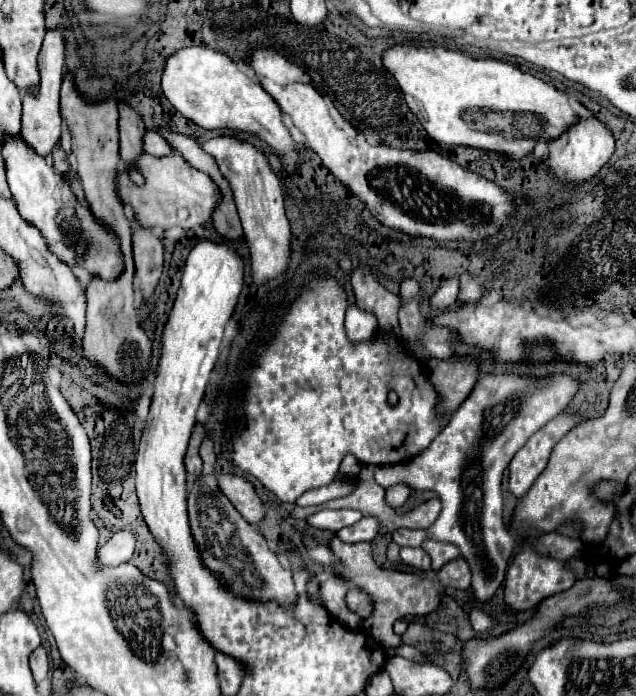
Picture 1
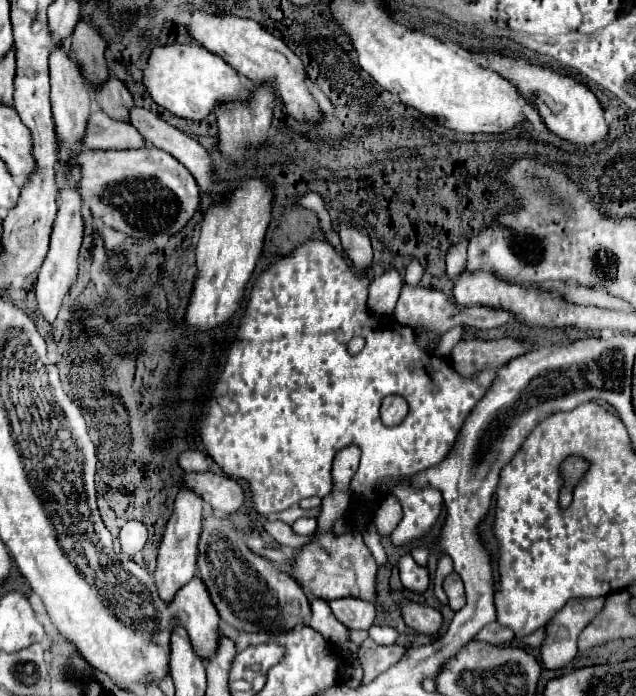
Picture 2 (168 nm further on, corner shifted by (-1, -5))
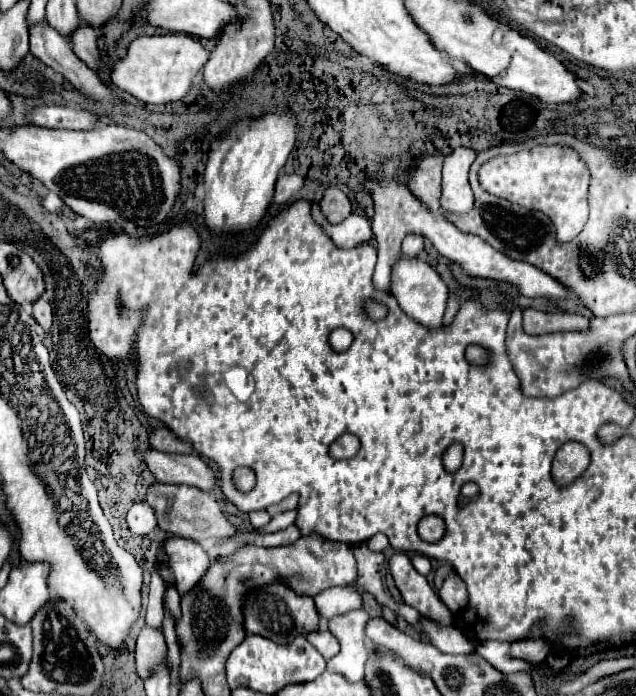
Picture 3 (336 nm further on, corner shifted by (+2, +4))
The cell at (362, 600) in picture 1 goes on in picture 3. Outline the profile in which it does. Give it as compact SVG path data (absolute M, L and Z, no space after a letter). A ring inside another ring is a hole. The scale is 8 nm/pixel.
M331 587L313 597L315 607L321 617L331 619L333 615L347 613L351 609L361 607L361 595L353 587Z

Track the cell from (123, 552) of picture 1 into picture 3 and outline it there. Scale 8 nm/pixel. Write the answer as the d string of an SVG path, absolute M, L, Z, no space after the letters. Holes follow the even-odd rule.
M143 501L143 503L135 503L129 511L127 511L127 525L133 533L137 535L147 535L155 525L157 525L157 517L155 517L155 509Z

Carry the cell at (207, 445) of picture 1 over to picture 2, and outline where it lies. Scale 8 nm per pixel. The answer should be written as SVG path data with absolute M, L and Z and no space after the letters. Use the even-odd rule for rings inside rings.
M200 450L182 452L178 462L186 472L208 472L210 466L214 464L214 460L206 452L200 452Z

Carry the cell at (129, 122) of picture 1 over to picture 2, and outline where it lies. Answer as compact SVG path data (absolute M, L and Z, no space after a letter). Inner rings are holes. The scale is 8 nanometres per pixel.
M110 78L104 86L94 88L94 94L96 102L110 118L130 124L130 110L134 108L134 100L118 78Z

